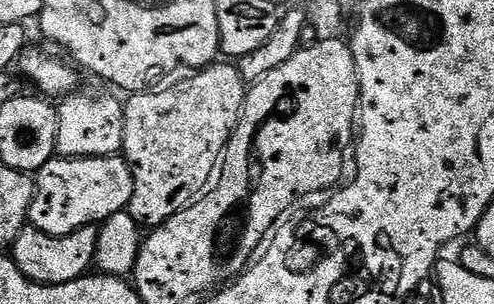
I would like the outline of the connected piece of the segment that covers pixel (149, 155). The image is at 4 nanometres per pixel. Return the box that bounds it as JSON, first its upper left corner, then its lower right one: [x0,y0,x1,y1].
[121,61,248,228]

